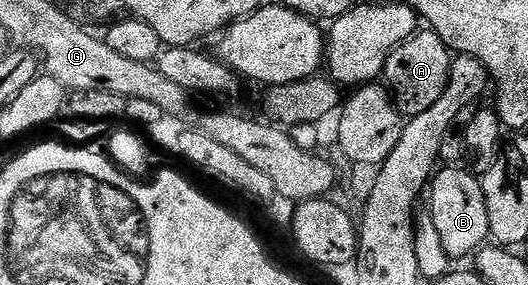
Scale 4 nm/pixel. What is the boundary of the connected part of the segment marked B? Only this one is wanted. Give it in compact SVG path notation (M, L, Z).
M461 165L442 166L434 174L427 191L427 210L433 214L435 229L439 229L443 249L447 249L450 260L453 261L463 258L464 255L472 256L490 238L487 205L480 178L472 170L464 171L463 168Z

